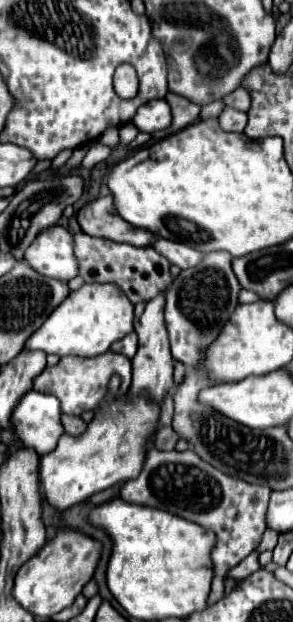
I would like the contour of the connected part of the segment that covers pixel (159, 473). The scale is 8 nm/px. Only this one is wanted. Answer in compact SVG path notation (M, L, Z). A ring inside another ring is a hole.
M155 448L147 452L141 474L129 480L121 488L121 498L125 498L125 502L153 506L153 508L163 506L169 512L215 532L215 546L211 550L213 582L211 582L211 594L207 598L207 606L213 606L223 596L223 580L227 570L237 566L259 544L261 534L267 528L263 516L267 512L269 494L271 488L249 484L239 478L231 478L215 470L211 464L203 462L191 450L161 452Z

